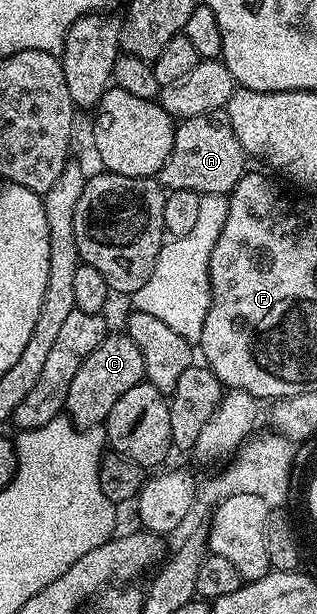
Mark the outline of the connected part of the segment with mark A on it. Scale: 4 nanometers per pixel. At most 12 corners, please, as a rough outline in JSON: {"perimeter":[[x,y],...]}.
{"perimeter":[[225,114],[181,120],[167,192],[225,195],[248,156]]}

